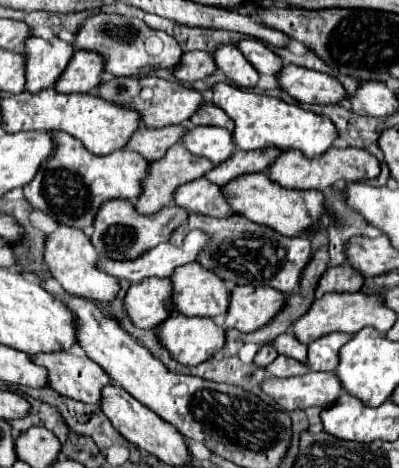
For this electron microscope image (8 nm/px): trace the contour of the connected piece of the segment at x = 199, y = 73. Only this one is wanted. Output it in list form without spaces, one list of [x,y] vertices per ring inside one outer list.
[[[184,52],[178,66],[172,70],[174,78],[180,82],[196,82],[206,78],[216,70],[216,64],[208,52]]]

